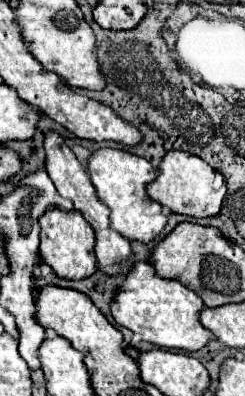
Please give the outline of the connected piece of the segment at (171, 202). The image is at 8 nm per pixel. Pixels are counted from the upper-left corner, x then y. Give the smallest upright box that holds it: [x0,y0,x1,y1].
[146,150,226,218]

